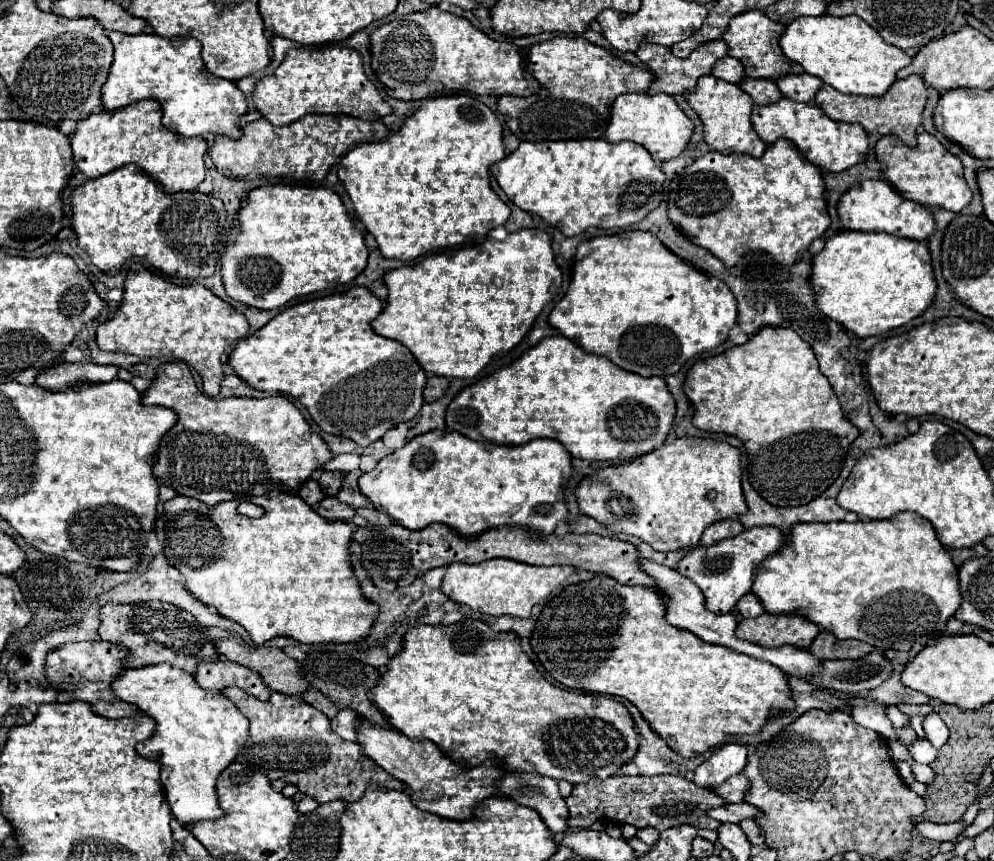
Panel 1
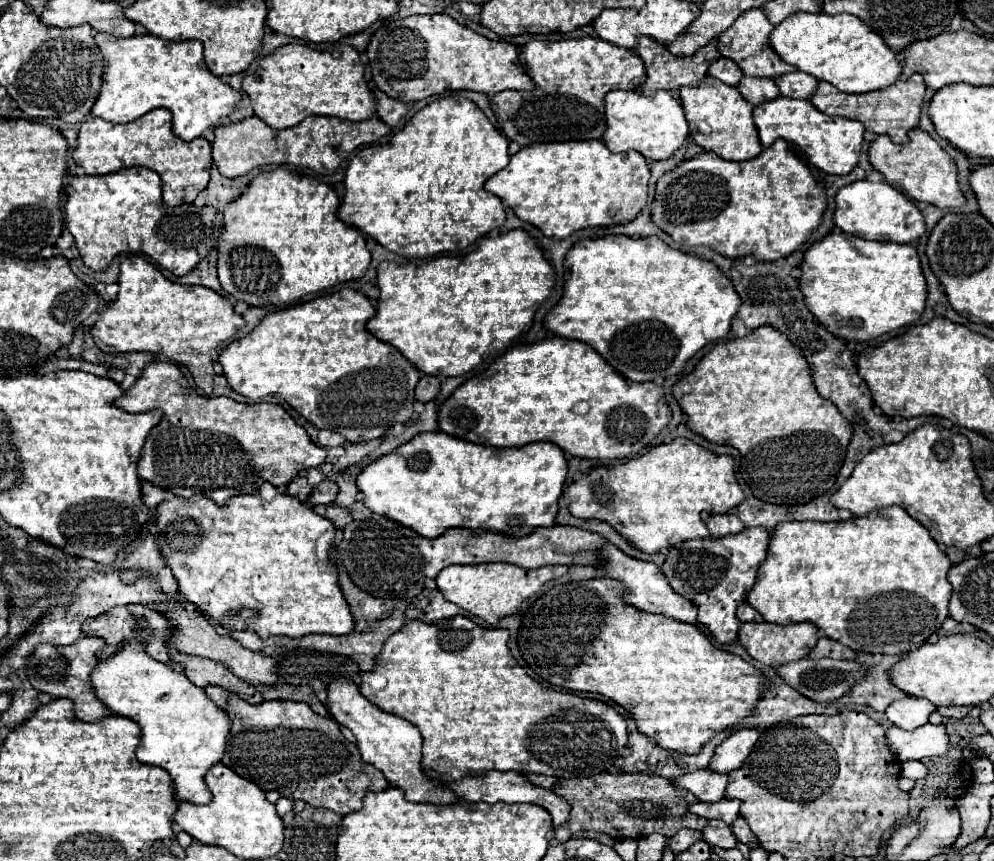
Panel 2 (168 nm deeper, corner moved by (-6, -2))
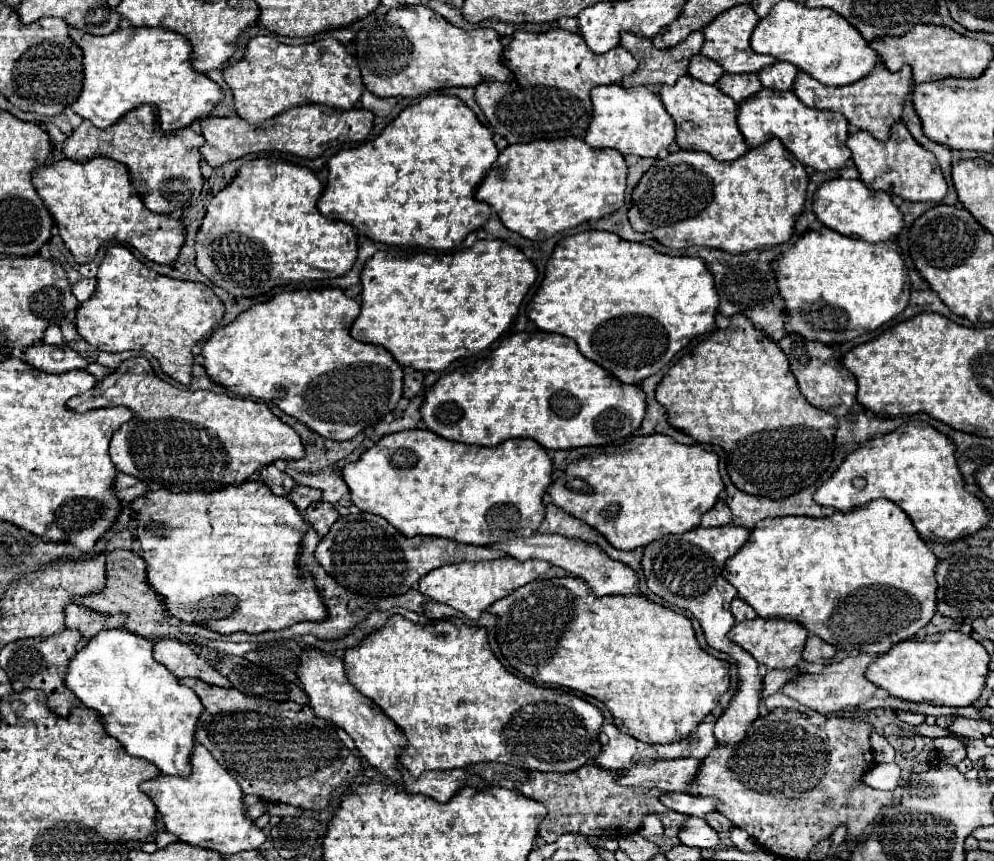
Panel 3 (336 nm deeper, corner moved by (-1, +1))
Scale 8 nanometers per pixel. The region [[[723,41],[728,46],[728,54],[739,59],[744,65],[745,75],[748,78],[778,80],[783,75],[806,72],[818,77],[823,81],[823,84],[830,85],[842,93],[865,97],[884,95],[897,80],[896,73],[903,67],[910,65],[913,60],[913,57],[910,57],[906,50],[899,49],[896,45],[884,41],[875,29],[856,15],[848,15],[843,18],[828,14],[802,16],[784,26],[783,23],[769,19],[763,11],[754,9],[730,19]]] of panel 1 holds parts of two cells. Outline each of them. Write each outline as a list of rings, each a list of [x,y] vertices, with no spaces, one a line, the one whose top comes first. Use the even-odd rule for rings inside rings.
[[[754,9],[730,19],[723,41],[728,46],[728,54],[744,65],[748,78],[778,80],[783,75],[804,73],[804,68],[799,63],[790,61],[780,48],[779,41],[784,31],[786,26],[783,23],[774,22],[763,11]]]
[[[828,14],[797,17],[786,26],[786,31],[780,37],[779,43],[784,55],[790,61],[799,63],[804,68],[804,72],[818,77],[823,84],[830,85],[847,95],[881,97],[897,80],[896,73],[910,65],[913,60],[906,50],[884,41],[875,29],[856,15],[848,15],[843,18]]]

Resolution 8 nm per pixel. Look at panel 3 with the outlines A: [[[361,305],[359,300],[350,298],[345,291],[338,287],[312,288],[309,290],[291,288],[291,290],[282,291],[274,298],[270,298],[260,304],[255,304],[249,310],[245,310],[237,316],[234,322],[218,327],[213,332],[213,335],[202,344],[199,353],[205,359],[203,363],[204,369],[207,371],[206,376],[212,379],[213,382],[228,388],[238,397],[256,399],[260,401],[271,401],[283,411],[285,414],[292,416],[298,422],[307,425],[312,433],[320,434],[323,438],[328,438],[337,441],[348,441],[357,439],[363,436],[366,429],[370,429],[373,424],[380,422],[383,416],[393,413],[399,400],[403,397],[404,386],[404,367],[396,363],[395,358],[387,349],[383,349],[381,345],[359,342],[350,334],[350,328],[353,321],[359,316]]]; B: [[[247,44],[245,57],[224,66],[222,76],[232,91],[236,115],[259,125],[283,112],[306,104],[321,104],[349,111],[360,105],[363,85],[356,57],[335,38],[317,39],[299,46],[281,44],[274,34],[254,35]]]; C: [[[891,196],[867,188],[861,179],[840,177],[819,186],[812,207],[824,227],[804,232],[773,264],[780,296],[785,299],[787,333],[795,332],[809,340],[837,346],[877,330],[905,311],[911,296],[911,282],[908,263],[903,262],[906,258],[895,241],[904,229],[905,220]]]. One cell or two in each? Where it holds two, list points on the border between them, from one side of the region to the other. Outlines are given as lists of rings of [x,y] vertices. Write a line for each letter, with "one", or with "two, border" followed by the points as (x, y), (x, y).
A: one
B: one
C: two, border (824, 227), (826, 226), (845, 235), (855, 236), (869, 242), (890, 238), (894, 240)

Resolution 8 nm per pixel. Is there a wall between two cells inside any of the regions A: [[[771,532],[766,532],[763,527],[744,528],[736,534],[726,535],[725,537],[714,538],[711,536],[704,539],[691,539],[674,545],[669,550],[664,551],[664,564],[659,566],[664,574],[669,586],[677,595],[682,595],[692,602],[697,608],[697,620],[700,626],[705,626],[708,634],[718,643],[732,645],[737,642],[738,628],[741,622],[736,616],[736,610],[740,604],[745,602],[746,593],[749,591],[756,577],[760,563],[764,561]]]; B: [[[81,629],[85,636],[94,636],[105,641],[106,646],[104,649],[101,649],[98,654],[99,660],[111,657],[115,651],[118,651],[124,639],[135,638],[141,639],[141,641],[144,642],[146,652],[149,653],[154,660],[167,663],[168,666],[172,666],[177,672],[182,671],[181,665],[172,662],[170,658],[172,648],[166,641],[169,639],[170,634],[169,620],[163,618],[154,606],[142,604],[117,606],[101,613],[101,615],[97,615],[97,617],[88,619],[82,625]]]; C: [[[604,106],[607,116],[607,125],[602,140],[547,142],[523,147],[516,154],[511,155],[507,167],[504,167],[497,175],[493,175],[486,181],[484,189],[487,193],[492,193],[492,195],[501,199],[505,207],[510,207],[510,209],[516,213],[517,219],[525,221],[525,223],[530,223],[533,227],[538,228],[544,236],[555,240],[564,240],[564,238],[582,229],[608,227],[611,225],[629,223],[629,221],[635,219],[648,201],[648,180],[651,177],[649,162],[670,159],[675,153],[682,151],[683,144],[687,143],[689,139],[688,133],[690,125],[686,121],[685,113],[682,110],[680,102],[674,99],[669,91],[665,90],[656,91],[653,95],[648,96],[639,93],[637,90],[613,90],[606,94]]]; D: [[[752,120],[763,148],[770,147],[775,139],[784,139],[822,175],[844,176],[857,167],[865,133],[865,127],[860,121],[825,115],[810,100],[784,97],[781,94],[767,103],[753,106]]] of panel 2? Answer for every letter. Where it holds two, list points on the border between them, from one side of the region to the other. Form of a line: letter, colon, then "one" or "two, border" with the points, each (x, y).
A: one
B: one
C: two, border (602, 140), (613, 152), (637, 150), (648, 162)
D: one

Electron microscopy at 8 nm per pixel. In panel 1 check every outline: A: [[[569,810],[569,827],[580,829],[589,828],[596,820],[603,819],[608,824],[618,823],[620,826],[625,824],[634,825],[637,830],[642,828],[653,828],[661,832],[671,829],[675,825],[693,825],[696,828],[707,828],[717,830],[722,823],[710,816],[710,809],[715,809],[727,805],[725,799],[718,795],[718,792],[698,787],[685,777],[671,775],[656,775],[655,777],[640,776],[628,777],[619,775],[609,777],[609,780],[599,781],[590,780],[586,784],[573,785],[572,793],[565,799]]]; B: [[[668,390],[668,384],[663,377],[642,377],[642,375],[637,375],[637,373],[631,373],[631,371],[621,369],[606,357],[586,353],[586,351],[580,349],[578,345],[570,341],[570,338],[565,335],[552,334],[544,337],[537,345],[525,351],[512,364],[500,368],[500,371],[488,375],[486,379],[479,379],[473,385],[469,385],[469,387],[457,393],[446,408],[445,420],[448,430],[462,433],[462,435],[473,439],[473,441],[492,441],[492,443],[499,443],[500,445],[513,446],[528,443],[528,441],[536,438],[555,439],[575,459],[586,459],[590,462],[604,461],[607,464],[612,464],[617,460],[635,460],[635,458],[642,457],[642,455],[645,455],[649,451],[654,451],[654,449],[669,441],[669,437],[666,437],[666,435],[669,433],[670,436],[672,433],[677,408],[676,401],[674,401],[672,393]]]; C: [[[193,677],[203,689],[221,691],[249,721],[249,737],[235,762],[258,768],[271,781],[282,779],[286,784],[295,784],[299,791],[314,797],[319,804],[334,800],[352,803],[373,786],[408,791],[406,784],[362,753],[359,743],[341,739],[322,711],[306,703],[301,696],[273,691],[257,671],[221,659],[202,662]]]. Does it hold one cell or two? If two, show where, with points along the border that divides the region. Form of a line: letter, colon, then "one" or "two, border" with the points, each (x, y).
A: one
B: one
C: two, border (221, 691), (230, 686), (238, 686), (260, 700), (268, 700), (273, 691)

